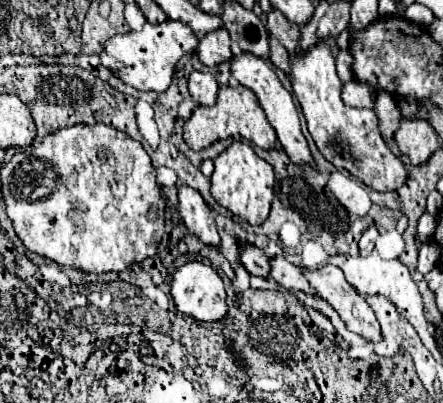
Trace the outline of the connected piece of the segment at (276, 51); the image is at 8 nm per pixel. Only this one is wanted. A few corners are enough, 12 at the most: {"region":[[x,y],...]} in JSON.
{"region":[[269,38],[271,60],[285,74],[291,72],[291,60],[277,38]]}

